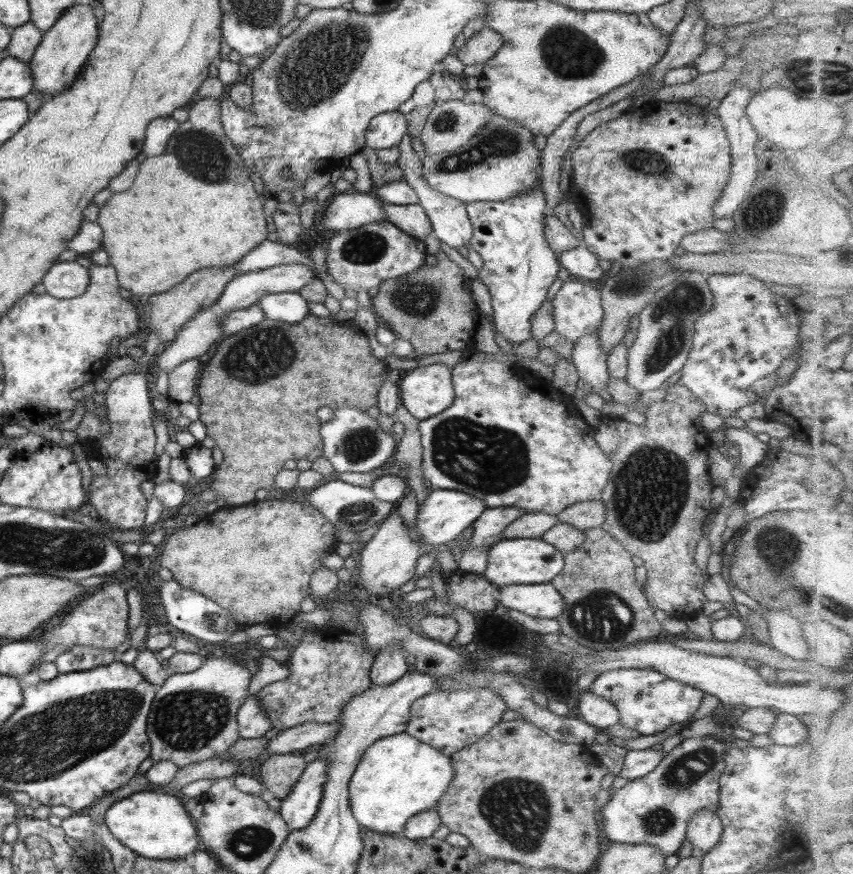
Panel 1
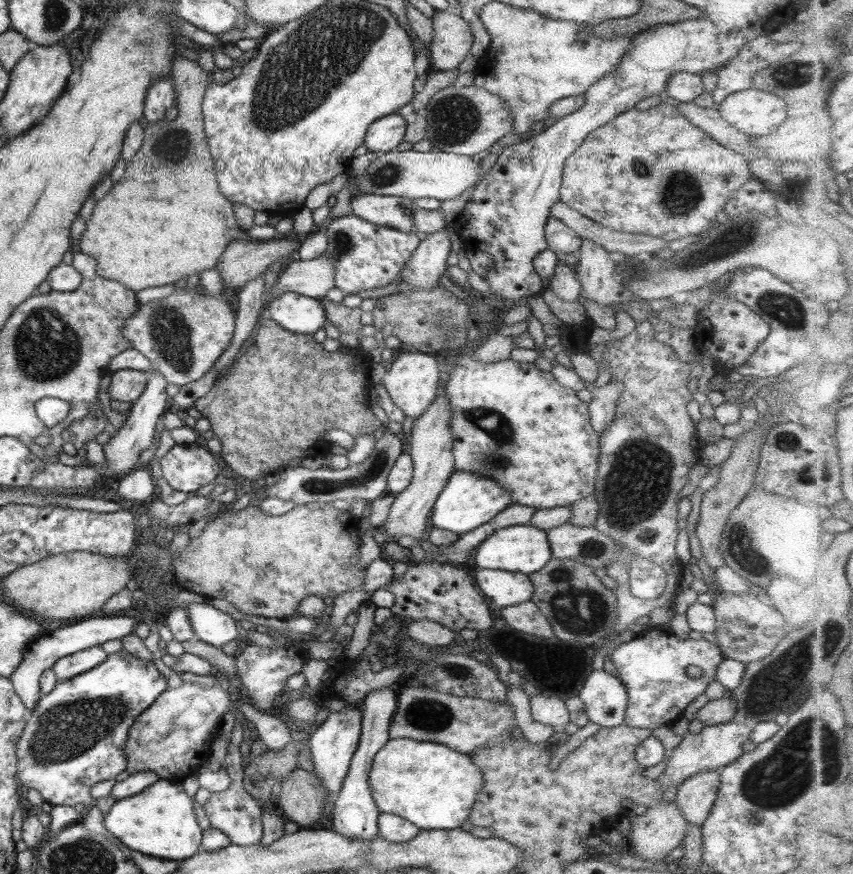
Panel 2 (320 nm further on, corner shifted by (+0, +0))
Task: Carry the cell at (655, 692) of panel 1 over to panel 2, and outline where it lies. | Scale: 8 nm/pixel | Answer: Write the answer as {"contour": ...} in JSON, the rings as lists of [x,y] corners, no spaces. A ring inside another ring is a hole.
{"contour":[[[651,625],[636,629],[628,642],[618,645],[608,656],[627,688],[624,725],[651,730],[671,726],[686,706],[704,692],[705,686],[714,679],[717,665],[724,659],[720,648],[703,638],[679,640],[670,630]],[[687,666],[700,668],[701,676],[688,677],[684,671]]]}

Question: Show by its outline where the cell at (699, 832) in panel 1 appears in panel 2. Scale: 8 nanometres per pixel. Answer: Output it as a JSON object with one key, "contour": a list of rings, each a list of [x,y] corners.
{"contour":[[[719,769],[693,773],[676,786],[674,800],[689,825],[699,825],[707,818],[717,796]]]}

